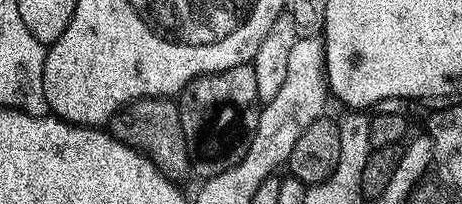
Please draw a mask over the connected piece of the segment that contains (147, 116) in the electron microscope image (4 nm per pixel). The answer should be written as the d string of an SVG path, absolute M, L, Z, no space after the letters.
M141 97L139 101L128 102L110 118L108 132L117 141L144 154L166 177L179 179L190 169L190 152L180 123L180 111L169 97Z

